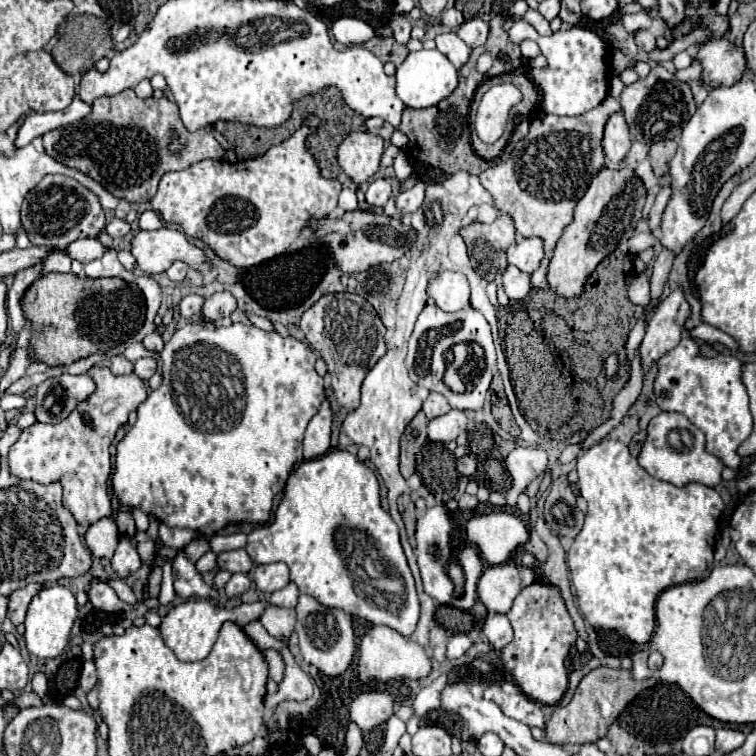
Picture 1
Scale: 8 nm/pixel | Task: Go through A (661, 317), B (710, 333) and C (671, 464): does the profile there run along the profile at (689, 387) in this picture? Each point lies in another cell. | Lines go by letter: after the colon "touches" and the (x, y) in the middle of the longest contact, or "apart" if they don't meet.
A: touches (667, 350)
B: touches (695, 337)
C: touches (700, 431)

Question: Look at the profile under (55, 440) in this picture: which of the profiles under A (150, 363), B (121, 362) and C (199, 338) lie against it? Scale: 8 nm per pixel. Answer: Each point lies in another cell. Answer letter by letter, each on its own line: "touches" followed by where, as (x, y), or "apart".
A: touches (139, 377)
B: touches (119, 374)
C: touches (109, 482)

